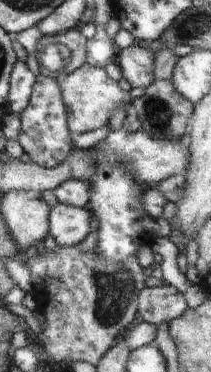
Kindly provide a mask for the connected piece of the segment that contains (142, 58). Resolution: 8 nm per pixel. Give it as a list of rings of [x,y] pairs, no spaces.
[[[130,41],[124,49],[117,52],[116,64],[121,70],[122,78],[131,88],[148,88],[154,82],[154,52],[149,48],[134,45]]]

